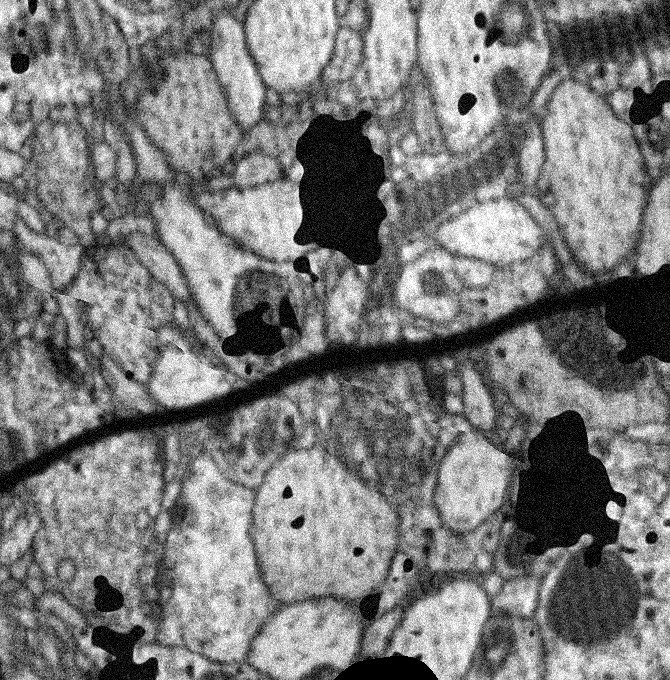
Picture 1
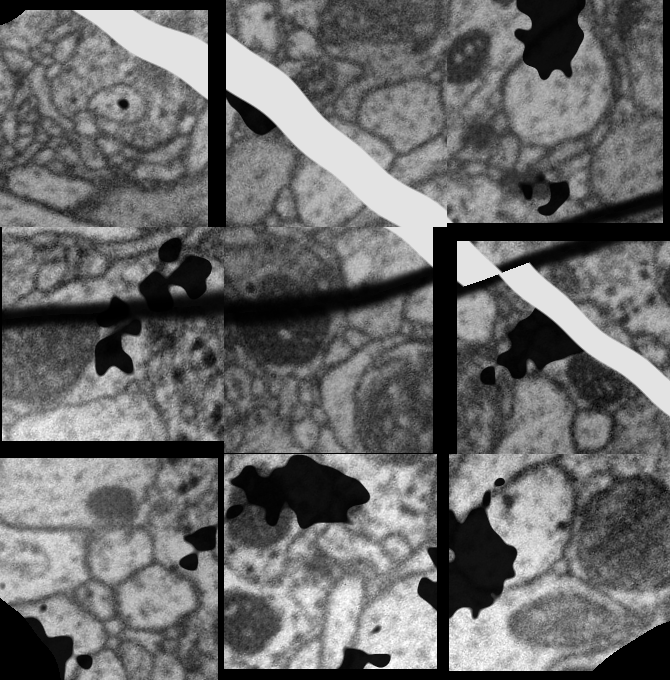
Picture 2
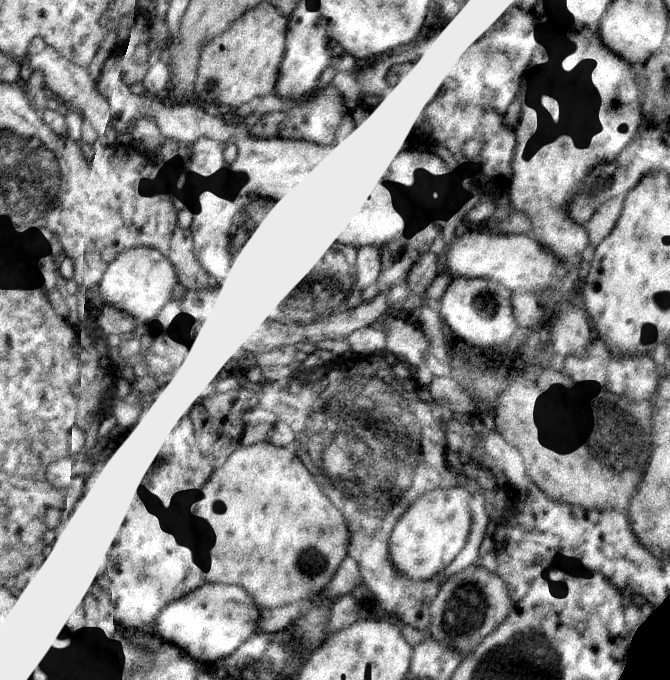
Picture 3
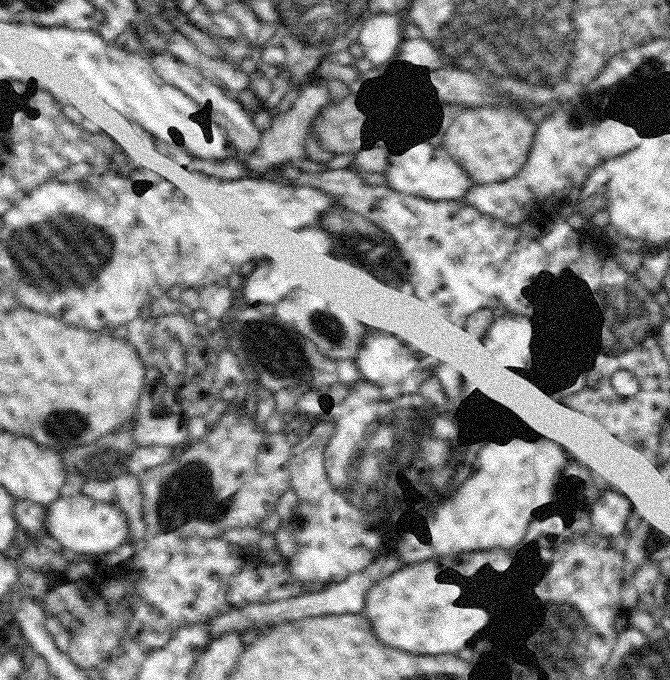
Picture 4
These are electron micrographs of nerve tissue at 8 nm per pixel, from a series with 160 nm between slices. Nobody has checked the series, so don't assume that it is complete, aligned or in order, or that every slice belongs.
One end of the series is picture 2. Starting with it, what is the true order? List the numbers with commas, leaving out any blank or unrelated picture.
2, 4, 3, 1

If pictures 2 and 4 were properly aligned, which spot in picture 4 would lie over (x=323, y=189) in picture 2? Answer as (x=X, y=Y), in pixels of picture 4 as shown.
(x=402, y=163)

